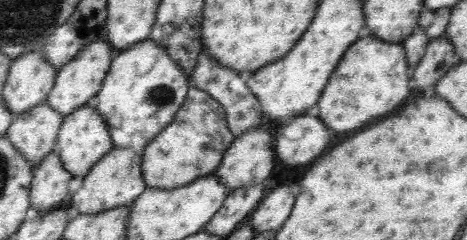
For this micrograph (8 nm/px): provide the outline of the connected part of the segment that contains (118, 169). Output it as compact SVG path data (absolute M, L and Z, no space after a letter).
M113 147L91 167L89 174L83 178L82 187L69 197L68 204L81 215L97 215L113 207L130 206L147 187L143 181L141 160L142 156L133 149Z

